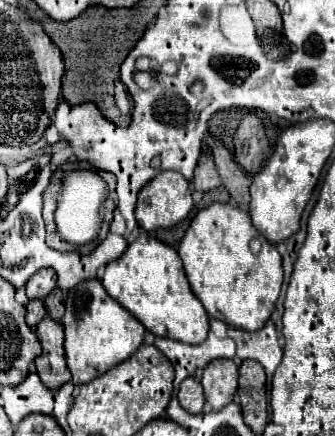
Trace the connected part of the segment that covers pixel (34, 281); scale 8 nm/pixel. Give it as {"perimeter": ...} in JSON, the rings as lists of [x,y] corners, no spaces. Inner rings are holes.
{"perimeter":[[[51,268],[39,270],[37,274],[33,274],[33,278],[27,282],[27,298],[35,300],[35,298],[45,298],[53,288],[55,288],[55,274]]]}

